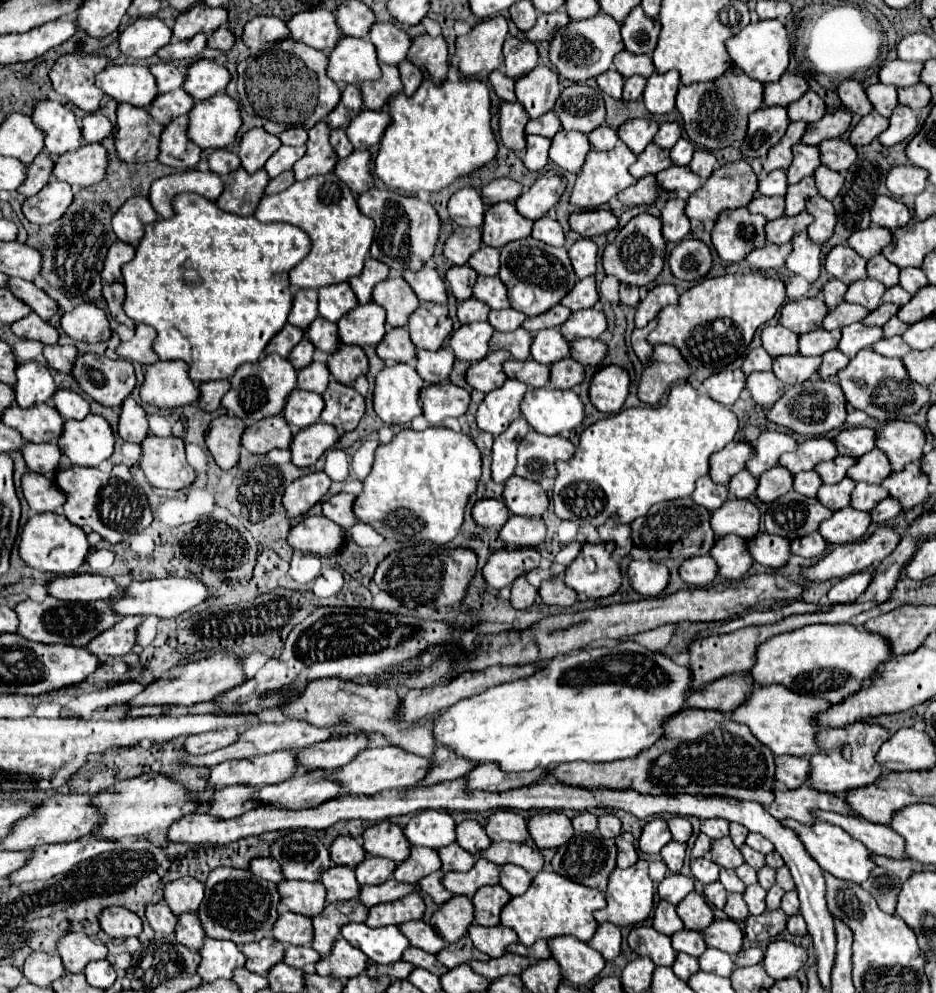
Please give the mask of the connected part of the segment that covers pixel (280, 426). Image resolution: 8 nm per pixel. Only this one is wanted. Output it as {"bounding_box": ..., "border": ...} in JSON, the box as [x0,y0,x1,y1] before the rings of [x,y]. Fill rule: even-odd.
{"bounding_box":[242,414,292,454],"border":[[[280,414],[254,422],[242,434],[242,446],[252,454],[266,454],[274,448],[288,448],[290,440],[292,430]]]}

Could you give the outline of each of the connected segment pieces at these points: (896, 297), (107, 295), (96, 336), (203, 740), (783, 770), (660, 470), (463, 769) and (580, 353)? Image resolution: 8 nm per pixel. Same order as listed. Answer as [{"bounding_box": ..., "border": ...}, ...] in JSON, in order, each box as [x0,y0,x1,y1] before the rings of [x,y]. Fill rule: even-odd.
[{"bounding_box":[882,286,912,306],"border":[[[892,286],[892,288],[888,288],[888,290],[884,292],[882,302],[892,302],[892,304],[902,306],[902,304],[906,304],[910,298],[912,298],[912,294],[908,294],[906,290],[902,290],[902,286]]]},{"bounding_box":[102,282,136,328],"border":[[[106,282],[106,284],[102,286],[102,296],[104,296],[104,300],[106,300],[106,304],[108,304],[108,310],[110,310],[110,314],[112,314],[112,318],[114,318],[116,322],[126,324],[128,328],[134,328],[134,326],[136,326],[136,322],[130,320],[130,318],[122,312],[122,300],[124,300],[124,284],[122,284],[122,282]]]},{"bounding_box":[60,304,110,342],"border":[[[94,304],[74,306],[70,312],[62,314],[60,326],[72,340],[102,342],[102,340],[110,338],[108,318],[106,318],[104,310],[100,310]]]},{"bounding_box":[184,728,238,756],"border":[[[224,728],[224,730],[212,730],[212,732],[202,732],[202,734],[194,734],[188,736],[188,740],[184,742],[184,748],[198,756],[198,754],[210,754],[214,750],[220,750],[232,742],[238,740],[238,730],[236,728]]]},{"bounding_box":[776,756,810,790],"border":[[[776,756],[778,760],[778,782],[786,784],[790,790],[800,788],[810,778],[810,760],[796,756]]]},{"bounding_box":[552,384,738,526],"border":[[[674,384],[666,404],[620,410],[618,414],[598,420],[580,434],[574,456],[568,462],[556,462],[558,476],[552,492],[554,512],[560,520],[570,520],[578,526],[600,526],[610,516],[618,516],[620,522],[628,524],[638,516],[644,516],[656,502],[690,496],[694,492],[694,482],[708,474],[710,454],[730,444],[736,430],[738,418],[730,408],[710,400],[706,394],[698,394],[688,384]]]},{"bounding_box":[420,746,476,784],"border":[[[438,746],[432,762],[434,762],[434,768],[426,776],[426,780],[422,780],[420,784],[438,784],[442,780],[456,780],[476,766],[476,762],[458,756],[448,746]]]},{"bounding_box":[570,338,606,366],"border":[[[580,338],[570,344],[570,356],[578,360],[584,366],[596,366],[606,354],[606,344],[602,340],[592,340],[592,338]]]}]

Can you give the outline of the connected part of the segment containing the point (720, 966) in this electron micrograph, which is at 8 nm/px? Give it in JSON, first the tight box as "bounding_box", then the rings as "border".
{"bounding_box":[698,948,734,976],"border":[[[708,948],[698,958],[698,962],[700,962],[700,970],[706,970],[706,972],[712,972],[718,976],[730,976],[730,972],[734,970],[732,956],[722,950],[714,950],[714,948]]]}

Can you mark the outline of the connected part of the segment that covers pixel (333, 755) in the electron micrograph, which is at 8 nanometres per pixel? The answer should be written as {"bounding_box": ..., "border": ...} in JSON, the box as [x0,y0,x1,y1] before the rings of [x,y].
{"bounding_box":[298,732,368,770],"border":[[[350,732],[342,734],[338,738],[330,738],[318,744],[312,744],[310,748],[298,750],[298,764],[310,770],[324,768],[334,770],[358,756],[368,746],[368,734],[364,732]]]}

